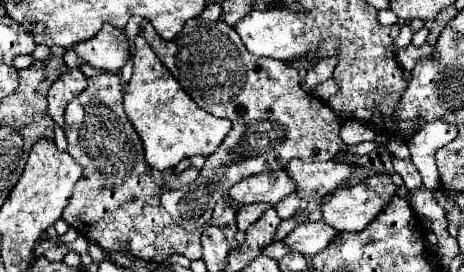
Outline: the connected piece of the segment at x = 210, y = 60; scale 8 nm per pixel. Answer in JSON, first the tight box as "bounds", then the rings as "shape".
{"bounds":[126,17,348,232],"shape":[[[132,17],[126,25],[126,39],[130,46],[130,56],[134,52],[134,39],[138,35],[142,35],[150,43],[150,47],[154,49],[158,59],[168,67],[168,71],[176,77],[176,81],[184,87],[184,91],[206,113],[226,115],[232,121],[230,133],[226,135],[222,145],[216,149],[216,153],[206,157],[206,165],[200,169],[200,177],[194,183],[190,183],[182,189],[160,191],[162,205],[166,207],[166,211],[172,219],[186,231],[192,232],[204,228],[212,217],[214,203],[220,197],[224,197],[232,185],[240,183],[242,179],[246,179],[250,175],[264,173],[264,171],[280,171],[288,165],[288,161],[292,161],[296,157],[302,161],[328,161],[336,153],[340,153],[348,147],[346,143],[342,143],[342,139],[338,135],[340,127],[342,127],[342,119],[324,101],[320,103],[318,97],[304,95],[304,91],[300,91],[300,87],[298,87],[300,75],[298,75],[296,67],[286,61],[250,55],[242,43],[240,35],[232,27],[228,27],[224,21],[192,19],[182,27],[182,31],[176,35],[174,41],[164,41],[164,39],[160,39],[160,35],[152,27],[152,23],[148,23],[142,17]]]}

